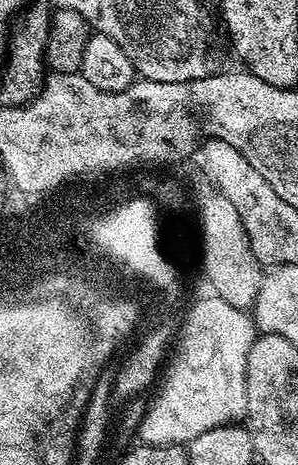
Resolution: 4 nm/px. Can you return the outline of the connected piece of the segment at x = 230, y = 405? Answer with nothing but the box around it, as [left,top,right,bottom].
[139,296,259,446]

